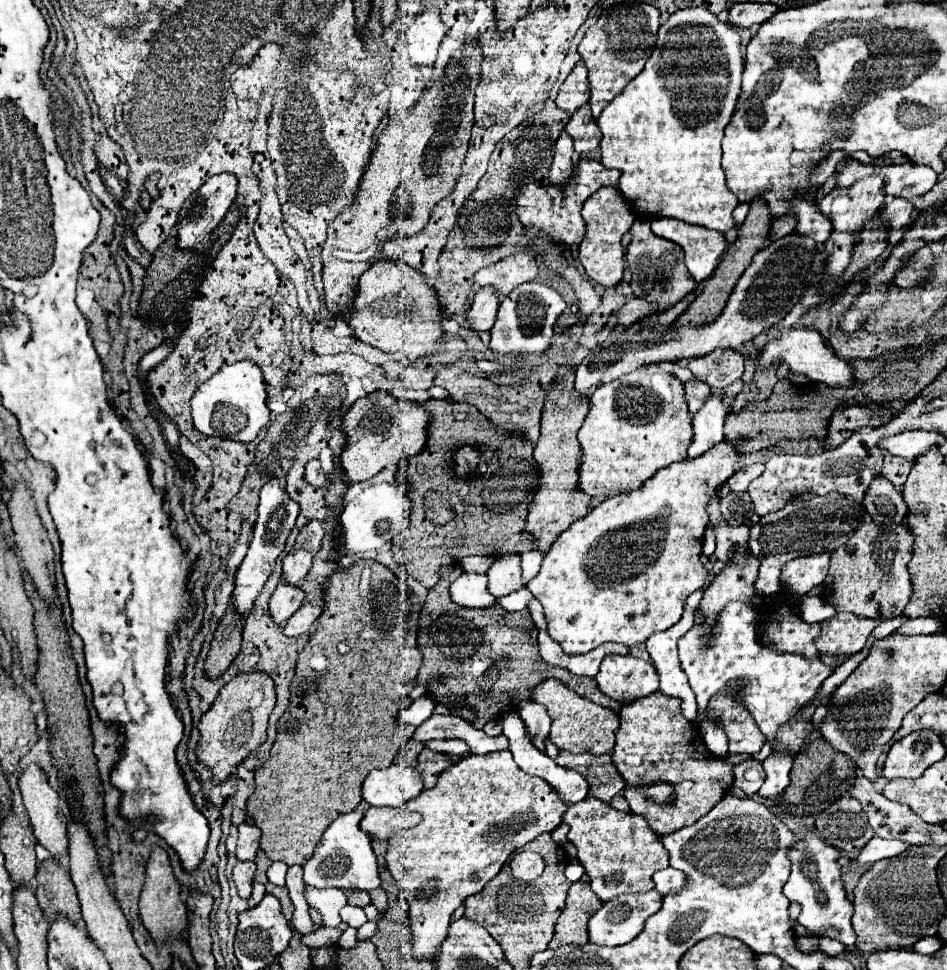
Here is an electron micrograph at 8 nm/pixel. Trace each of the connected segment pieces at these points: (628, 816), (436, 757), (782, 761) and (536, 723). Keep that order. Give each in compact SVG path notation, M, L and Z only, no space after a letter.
M587 796L567 808L563 822L571 828L567 840L577 848L577 860L591 880L591 890L603 902L625 892L649 892L653 888L653 872L669 866L669 852L663 848L663 842L651 830L649 822L639 814L619 812L607 802Z
M423 748L423 752L419 754L419 760L417 760L415 770L423 776L425 788L431 788L437 782L439 772L443 772L443 768L449 768L453 764L455 764L455 758L451 758L447 754L431 752L429 748Z
M773 752L767 760L763 760L767 778L765 778L763 786L759 788L759 796L767 798L767 800L779 800L779 796L789 786L791 762L793 762L791 754L779 754L779 752Z
M523 698L519 702L519 716L525 722L525 728L527 728L529 736L539 736L543 740L547 738L551 718L549 718L543 704L539 704L533 698Z

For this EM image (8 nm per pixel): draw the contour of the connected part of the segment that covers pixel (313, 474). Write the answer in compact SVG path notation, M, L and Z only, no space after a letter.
M313 458L313 460L307 462L305 478L307 478L307 482L313 482L315 486L325 486L325 484L327 484L327 476L325 476L325 472L321 470L319 458Z

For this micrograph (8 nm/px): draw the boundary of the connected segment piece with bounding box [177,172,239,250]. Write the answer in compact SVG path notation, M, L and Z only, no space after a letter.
M223 172L223 174L207 180L195 194L191 194L191 198L183 204L183 210L179 214L179 232L177 232L179 248L187 248L187 250L195 248L223 220L223 216L227 214L227 210L235 202L237 184L239 184L239 180L235 174Z

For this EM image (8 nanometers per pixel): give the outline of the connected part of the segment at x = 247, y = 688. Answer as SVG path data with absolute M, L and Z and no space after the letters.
M241 672L225 684L213 702L213 706L201 716L199 730L201 742L197 746L199 762L209 766L215 774L215 782L225 780L235 774L237 766L247 758L247 754L265 738L267 718L275 706L275 688L271 676L265 672Z

